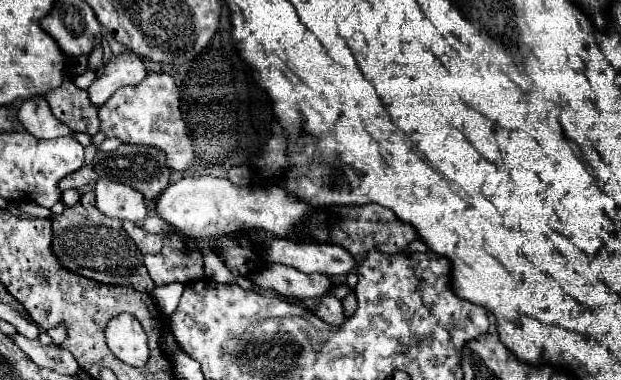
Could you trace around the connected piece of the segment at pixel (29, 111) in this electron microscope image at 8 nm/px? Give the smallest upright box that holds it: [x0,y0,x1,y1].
[19,95,73,139]

